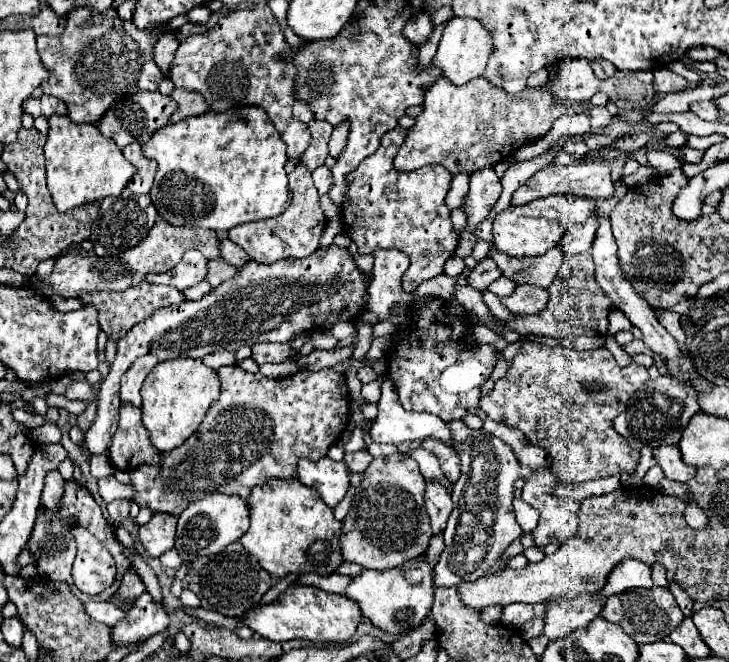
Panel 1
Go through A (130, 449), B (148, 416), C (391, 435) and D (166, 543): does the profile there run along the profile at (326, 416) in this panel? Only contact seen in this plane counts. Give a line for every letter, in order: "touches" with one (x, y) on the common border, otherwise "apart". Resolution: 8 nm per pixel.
A: touches (148, 463)
B: touches (203, 418)
C: apart
D: touches (167, 513)

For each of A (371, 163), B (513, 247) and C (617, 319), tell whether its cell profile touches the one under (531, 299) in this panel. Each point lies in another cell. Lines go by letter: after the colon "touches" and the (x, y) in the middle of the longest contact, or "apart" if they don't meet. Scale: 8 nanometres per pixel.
A: apart
B: apart
C: apart

